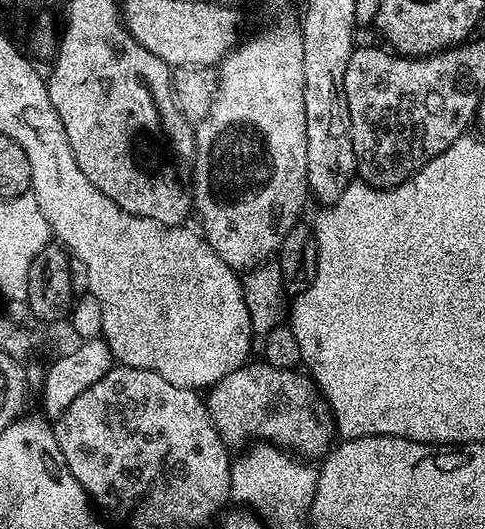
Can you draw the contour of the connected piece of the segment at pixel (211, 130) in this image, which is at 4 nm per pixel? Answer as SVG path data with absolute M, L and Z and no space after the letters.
M284 20L281 24L272 24L261 32L256 32L252 40L237 43L232 51L224 55L218 64L218 79L216 93L212 96L212 103L208 106L208 113L202 117L194 128L194 151L192 153L192 175L190 187L195 215L200 215L199 227L202 235L213 250L226 262L226 266L237 270L251 270L259 268L261 264L271 261L279 253L286 234L301 219L300 211L304 203L309 203L308 167L306 166L306 106L304 105L304 67L302 66L302 38L301 29L296 28L290 21Z

